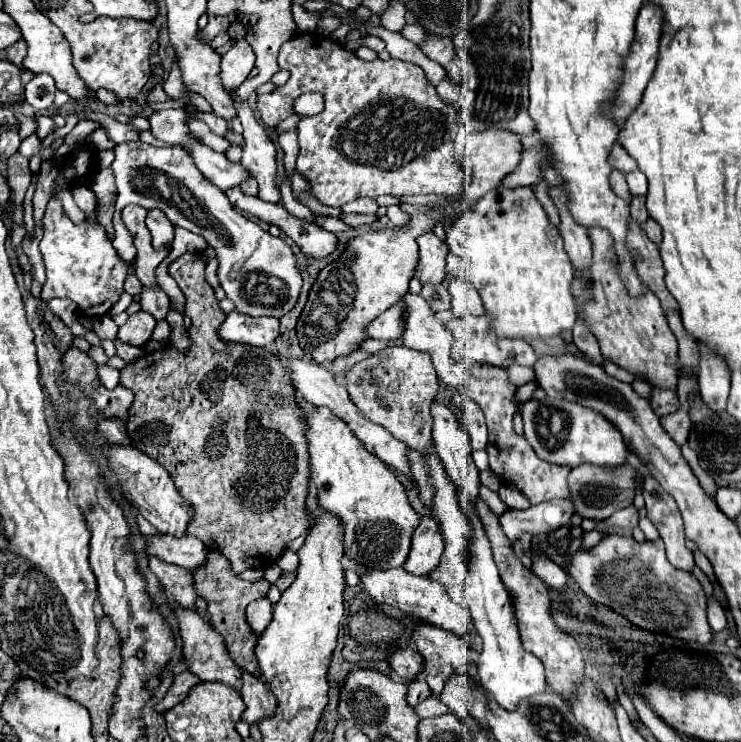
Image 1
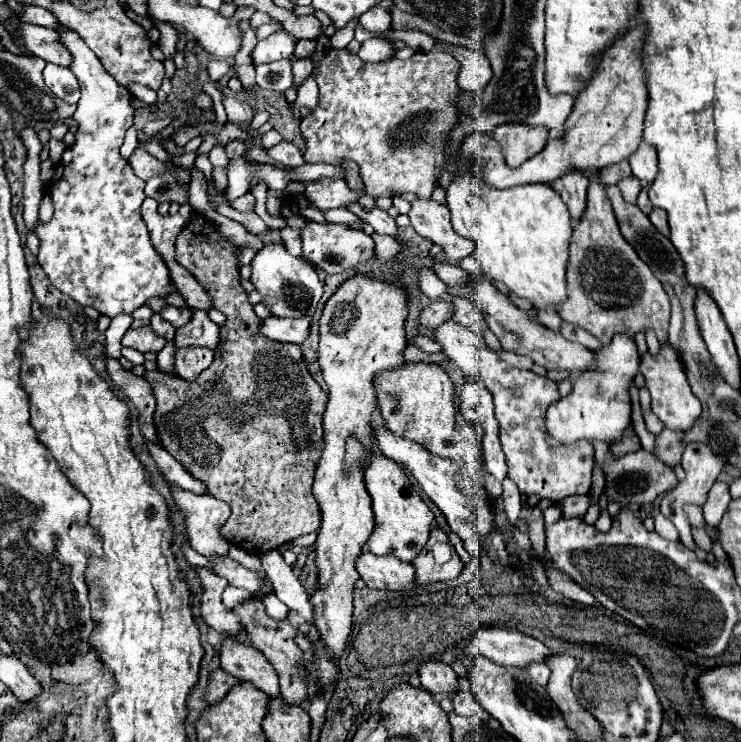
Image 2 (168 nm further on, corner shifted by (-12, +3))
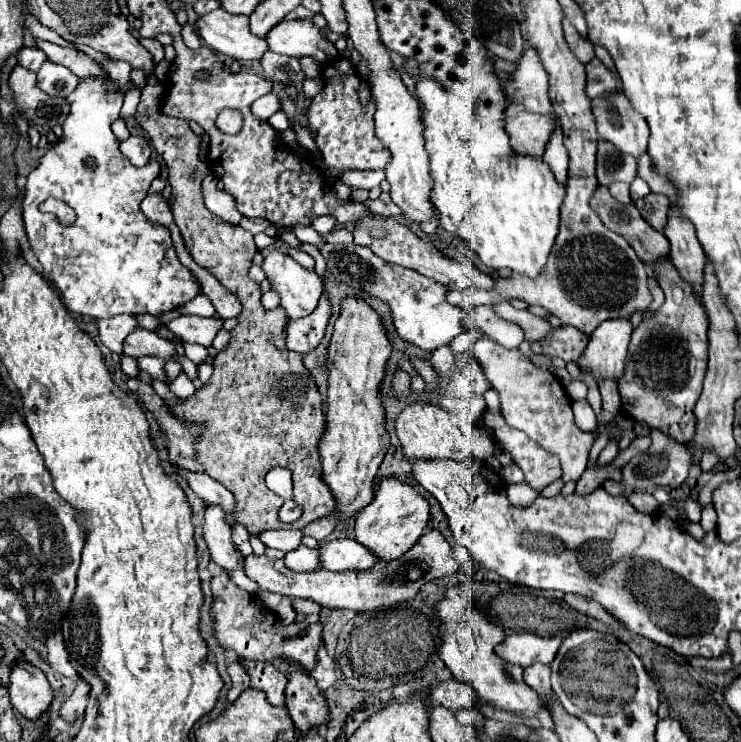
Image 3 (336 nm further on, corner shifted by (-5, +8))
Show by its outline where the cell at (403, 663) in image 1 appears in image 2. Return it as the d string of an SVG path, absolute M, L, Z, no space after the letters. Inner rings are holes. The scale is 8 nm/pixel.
M426 661L418 665L418 677L426 691L430 693L454 693L458 675L450 665L442 661Z

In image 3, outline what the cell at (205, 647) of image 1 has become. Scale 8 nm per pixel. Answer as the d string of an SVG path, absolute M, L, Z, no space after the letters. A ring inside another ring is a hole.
M241 660L241 664L247 668L251 676L251 684L257 690L263 690L273 706L285 706L285 686L287 678L281 670L277 670L269 662L251 662L251 660Z

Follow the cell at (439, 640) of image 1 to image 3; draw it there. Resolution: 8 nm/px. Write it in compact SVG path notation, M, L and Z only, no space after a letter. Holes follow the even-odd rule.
M529 632L509 634L505 644L497 648L497 654L501 654L501 658L505 658L507 662L527 668L537 660L541 664L551 664L559 646L561 646L561 638L541 638Z

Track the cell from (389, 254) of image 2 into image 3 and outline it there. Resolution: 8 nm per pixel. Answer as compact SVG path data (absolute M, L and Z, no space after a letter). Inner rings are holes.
M479 306L473 310L473 318L469 318L469 328L479 328L487 337L505 348L517 348L524 340L524 332L520 326L498 317L491 306Z

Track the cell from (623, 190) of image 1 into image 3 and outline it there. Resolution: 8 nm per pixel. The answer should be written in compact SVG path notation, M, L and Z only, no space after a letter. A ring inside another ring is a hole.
M615 182L613 186L609 186L609 190L611 190L611 196L613 196L617 202L621 202L621 204L629 204L629 202L631 202L629 184L625 184L625 182Z

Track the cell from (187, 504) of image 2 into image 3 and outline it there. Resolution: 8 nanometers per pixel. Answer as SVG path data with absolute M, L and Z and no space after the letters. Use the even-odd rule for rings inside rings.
M219 506L205 508L203 536L211 550L211 560L225 570L243 570L243 554L231 540L231 526Z

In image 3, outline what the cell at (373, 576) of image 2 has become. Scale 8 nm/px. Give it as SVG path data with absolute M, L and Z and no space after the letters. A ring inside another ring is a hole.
M343 536L329 540L325 546L319 548L319 562L325 570L333 570L333 572L341 572L341 570L363 572L369 570L377 562L377 558L357 540Z

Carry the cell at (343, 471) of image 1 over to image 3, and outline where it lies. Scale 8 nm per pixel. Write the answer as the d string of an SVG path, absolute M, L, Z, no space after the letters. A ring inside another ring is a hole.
M385 478L379 482L375 490L375 498L369 506L365 506L355 516L355 540L371 550L379 560L391 562L401 558L407 550L411 550L421 538L425 524L429 520L429 504L427 500L409 484L403 484L395 478Z

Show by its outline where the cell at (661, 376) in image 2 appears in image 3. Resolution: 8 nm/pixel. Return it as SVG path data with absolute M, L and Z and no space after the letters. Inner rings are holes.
M671 260L655 262L655 278L665 292L663 308L653 312L651 322L641 322L631 336L625 370L617 380L621 410L635 422L665 430L679 442L691 442L697 418L693 406L703 390L707 370L707 314L695 288L685 282Z

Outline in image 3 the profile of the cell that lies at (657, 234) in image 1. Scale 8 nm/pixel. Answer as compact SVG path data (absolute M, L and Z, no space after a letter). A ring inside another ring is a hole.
M647 194L645 198L635 202L637 210L641 212L641 216L655 228L655 230L663 230L667 224L667 210L669 210L669 200L665 194Z

